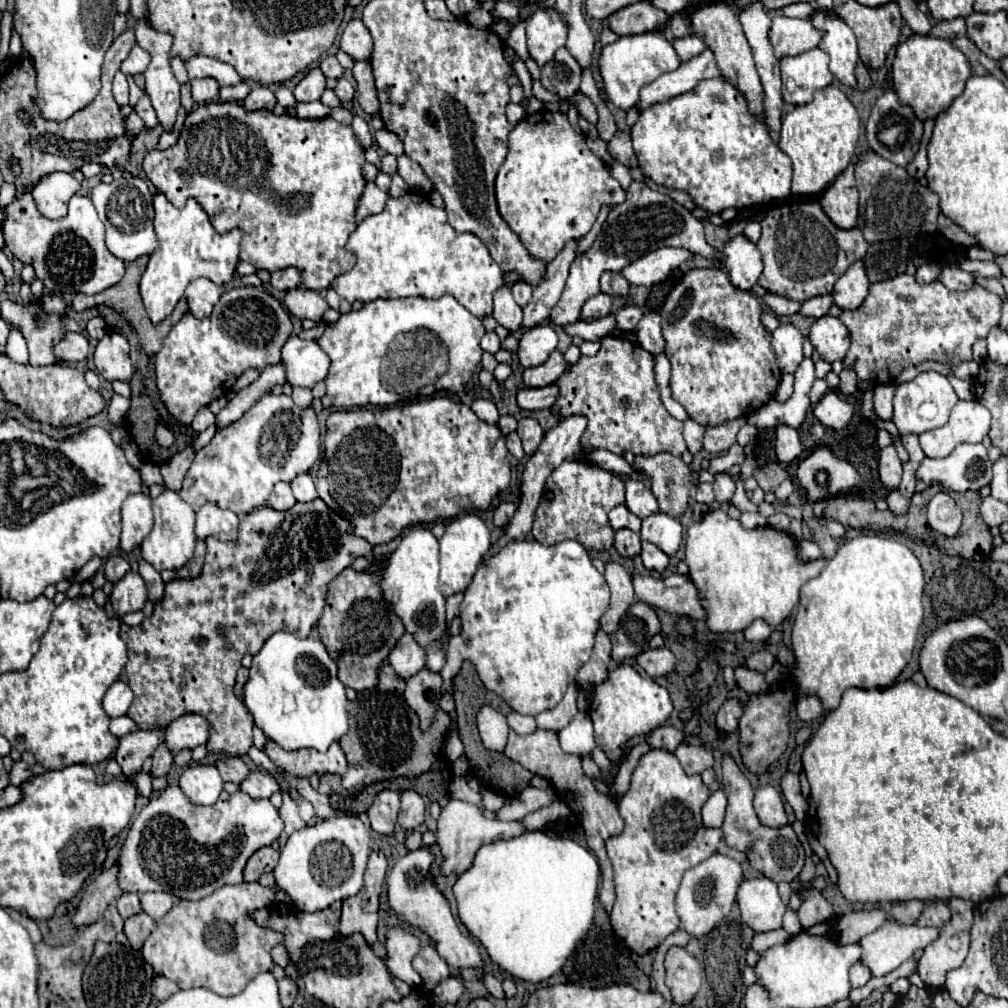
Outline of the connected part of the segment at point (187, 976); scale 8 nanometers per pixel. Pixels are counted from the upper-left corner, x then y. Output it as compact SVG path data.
M247 881L225 885L199 901L179 901L147 937L141 955L157 975L165 975L179 989L205 987L223 997L241 993L255 975L275 967L271 949L283 943L283 935L259 927L251 917L255 909L269 907L273 901L273 887Z

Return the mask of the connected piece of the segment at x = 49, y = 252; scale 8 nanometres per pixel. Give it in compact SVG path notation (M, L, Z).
M29 191L3 207L3 211L5 219L1 221L1 229L5 245L21 263L33 265L35 275L43 281L47 291L101 293L123 279L125 263L105 247L105 225L99 221L89 197L73 195L69 201L69 213L59 221L45 219L37 211Z

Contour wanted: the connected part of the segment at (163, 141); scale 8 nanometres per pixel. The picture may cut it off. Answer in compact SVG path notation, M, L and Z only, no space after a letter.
M181 106L178 111L177 119L176 119L173 129L169 132L164 131L161 137L159 138L159 142L157 145L157 148L159 150L166 150L177 143L179 132L184 127L184 122L185 122L186 117L187 117L187 112Z

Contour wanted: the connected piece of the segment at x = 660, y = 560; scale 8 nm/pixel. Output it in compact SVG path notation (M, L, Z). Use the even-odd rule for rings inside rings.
M643 541L641 559L643 559L645 569L649 569L649 571L659 571L661 573L669 565L669 555L663 553L657 545L653 545L649 541Z

